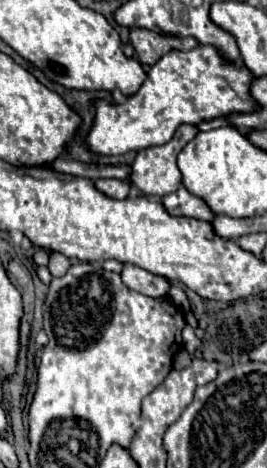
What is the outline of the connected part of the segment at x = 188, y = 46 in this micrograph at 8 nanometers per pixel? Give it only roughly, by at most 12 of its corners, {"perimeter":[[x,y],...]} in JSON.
{"perimeter":[[132,28],[130,42],[152,66],[170,50],[192,50],[196,38]]}

